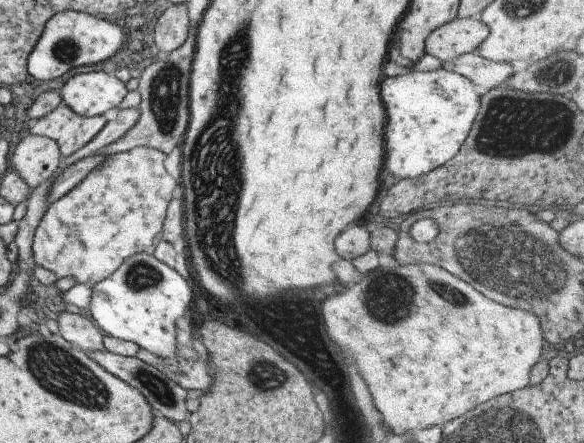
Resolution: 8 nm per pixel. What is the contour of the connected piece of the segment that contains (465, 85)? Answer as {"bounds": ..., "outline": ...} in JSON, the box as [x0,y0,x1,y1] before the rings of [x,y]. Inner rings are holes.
{"bounds":[381,68,481,179],"outline":[[[448,68],[413,70],[381,82],[385,104],[385,162],[383,170],[395,178],[410,179],[443,166],[461,150],[481,108],[481,91],[465,76]]]}

